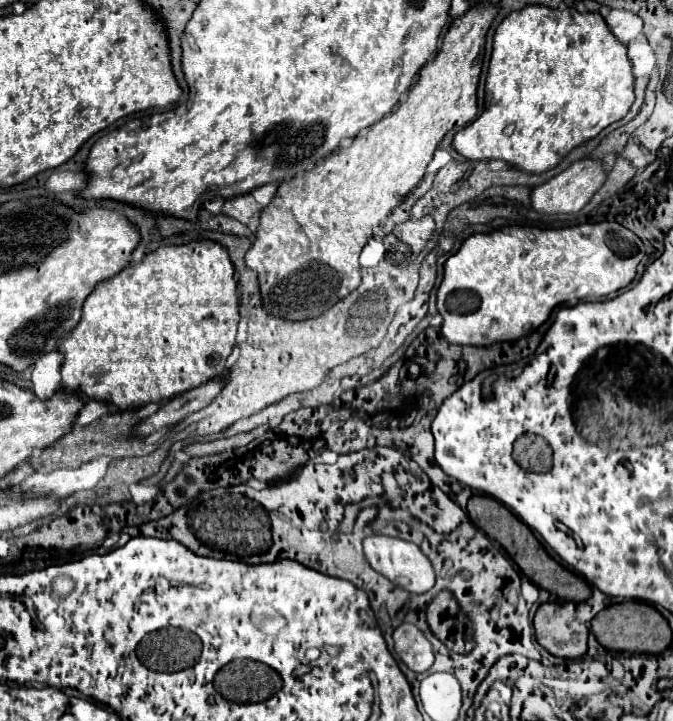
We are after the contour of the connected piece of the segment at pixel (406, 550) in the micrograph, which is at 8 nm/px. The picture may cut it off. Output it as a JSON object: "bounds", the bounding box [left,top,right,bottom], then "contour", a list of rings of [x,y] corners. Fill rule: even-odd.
{"bounds":[363,536,435,594],"contour":[[[369,536],[363,540],[365,558],[371,564],[371,568],[379,574],[383,574],[393,586],[403,588],[411,594],[425,594],[435,584],[435,572],[429,562],[429,558],[411,542],[389,538],[389,536]]]}

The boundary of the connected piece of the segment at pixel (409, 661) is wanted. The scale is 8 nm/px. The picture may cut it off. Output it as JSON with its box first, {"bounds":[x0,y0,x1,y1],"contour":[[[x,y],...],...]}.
{"bounds":[392,623,433,674],"contour":[[[402,623],[392,634],[394,649],[397,656],[407,664],[409,670],[421,674],[427,672],[433,664],[431,642],[423,636],[423,632],[415,625]]]}

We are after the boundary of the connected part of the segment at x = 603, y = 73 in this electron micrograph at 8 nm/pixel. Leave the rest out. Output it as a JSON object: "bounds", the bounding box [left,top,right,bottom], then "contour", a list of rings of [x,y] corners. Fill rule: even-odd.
{"bounds":[453,6,635,172],"contour":[[[527,6],[519,12],[509,14],[495,32],[493,38],[493,56],[491,56],[491,64],[489,64],[489,74],[487,74],[487,84],[485,84],[485,110],[483,114],[469,126],[465,126],[463,130],[459,130],[453,138],[453,148],[469,158],[469,160],[505,160],[507,164],[521,168],[525,172],[545,172],[549,168],[555,168],[575,146],[587,142],[589,138],[595,138],[603,128],[607,128],[609,124],[621,120],[631,104],[635,100],[635,78],[633,78],[633,70],[631,70],[631,62],[627,56],[627,46],[621,44],[613,32],[609,30],[605,18],[599,12],[577,12],[575,8],[565,8],[565,10],[557,10],[557,8],[547,8],[547,6]]]}

